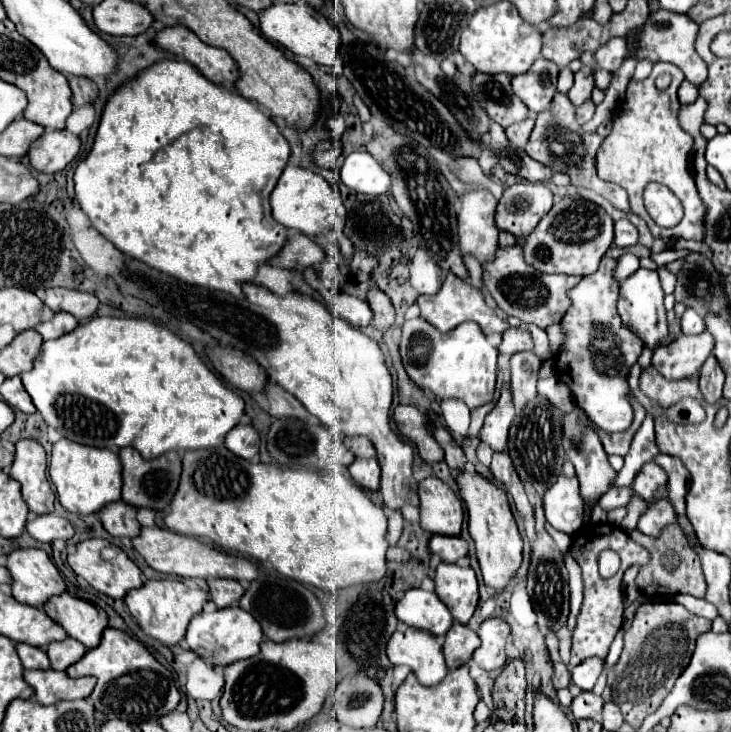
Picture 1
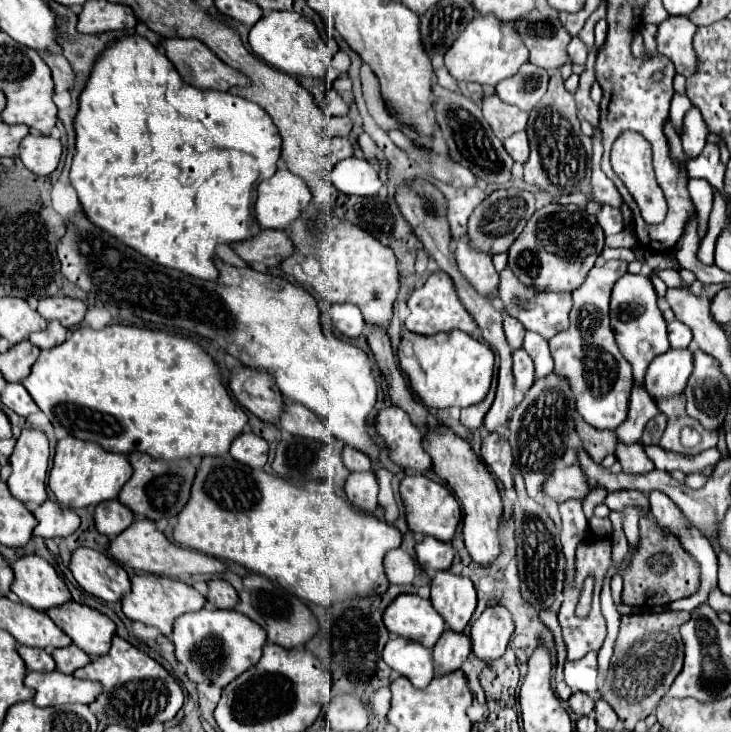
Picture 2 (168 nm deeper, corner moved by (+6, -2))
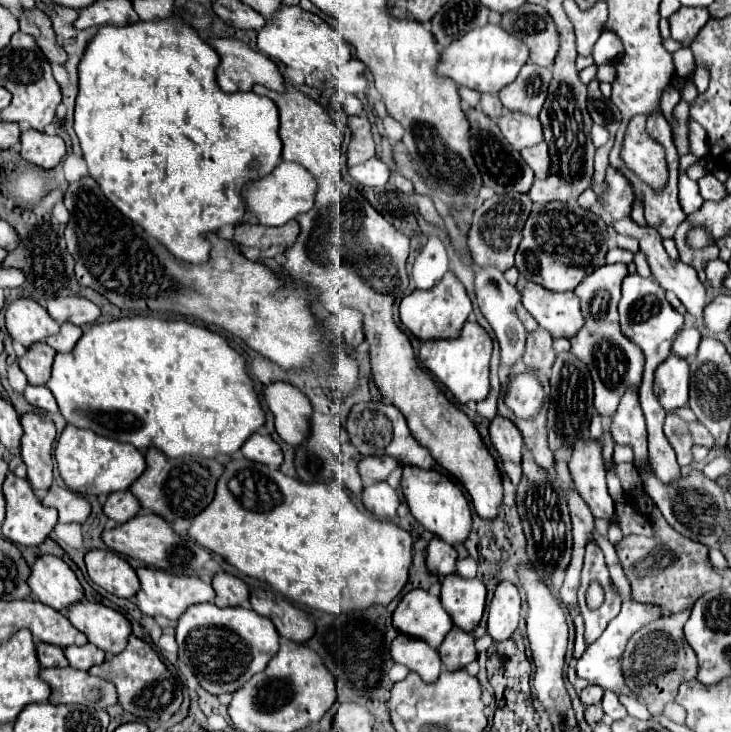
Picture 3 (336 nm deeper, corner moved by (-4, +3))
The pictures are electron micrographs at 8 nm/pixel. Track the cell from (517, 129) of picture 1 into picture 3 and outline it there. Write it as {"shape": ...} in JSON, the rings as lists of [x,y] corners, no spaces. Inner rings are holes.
{"shape":[[[538,142],[536,146],[524,148],[520,154],[528,162],[528,166],[534,170],[534,174],[538,178],[546,178],[546,170],[548,170],[548,164],[550,164],[546,142]]]}

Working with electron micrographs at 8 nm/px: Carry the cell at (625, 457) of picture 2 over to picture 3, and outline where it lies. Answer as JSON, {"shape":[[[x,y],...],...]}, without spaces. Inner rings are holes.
{"shape":[[[628,390],[610,420],[610,432],[614,442],[632,446],[634,460],[646,462],[648,460],[648,444],[646,444],[646,422],[644,414],[638,406],[638,394],[636,390]]]}

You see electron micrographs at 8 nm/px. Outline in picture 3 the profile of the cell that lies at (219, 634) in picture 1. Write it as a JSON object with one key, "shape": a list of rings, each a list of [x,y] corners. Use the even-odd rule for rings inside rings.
{"shape":[[[198,604],[190,606],[186,614],[178,620],[176,626],[176,640],[178,640],[178,656],[184,664],[194,668],[194,674],[204,690],[210,694],[222,694],[222,692],[234,692],[238,690],[244,682],[248,682],[256,672],[262,672],[270,658],[278,652],[280,646],[280,636],[274,630],[274,624],[270,618],[262,618],[254,610],[248,608],[218,608],[216,604]]]}

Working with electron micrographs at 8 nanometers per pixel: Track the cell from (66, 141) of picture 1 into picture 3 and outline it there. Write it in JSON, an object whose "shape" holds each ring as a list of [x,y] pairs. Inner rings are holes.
{"shape":[[[26,130],[26,132],[22,132],[20,142],[22,142],[20,156],[36,166],[46,168],[46,170],[58,166],[62,162],[62,158],[66,156],[66,146],[60,136]]]}

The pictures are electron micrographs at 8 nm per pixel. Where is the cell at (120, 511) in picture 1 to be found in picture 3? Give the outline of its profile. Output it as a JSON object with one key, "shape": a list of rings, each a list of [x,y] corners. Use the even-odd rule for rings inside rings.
{"shape":[[[128,490],[110,494],[104,504],[104,514],[118,524],[124,524],[130,518],[134,518],[138,514],[138,510],[140,510],[140,504]]]}

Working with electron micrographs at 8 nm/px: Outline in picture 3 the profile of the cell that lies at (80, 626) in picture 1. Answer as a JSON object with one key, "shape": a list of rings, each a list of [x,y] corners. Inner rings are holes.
{"shape":[[[86,598],[80,600],[80,602],[76,602],[76,604],[72,604],[72,606],[68,608],[68,620],[70,620],[80,632],[86,634],[88,642],[92,642],[94,646],[98,646],[100,650],[104,650],[104,652],[110,654],[110,656],[114,656],[114,654],[118,654],[118,652],[122,652],[122,650],[126,648],[128,636],[130,636],[130,632],[132,632],[132,626],[130,626],[128,618],[126,618],[124,614],[120,614],[118,610],[108,608],[108,606],[100,604],[100,602],[88,602]]]}

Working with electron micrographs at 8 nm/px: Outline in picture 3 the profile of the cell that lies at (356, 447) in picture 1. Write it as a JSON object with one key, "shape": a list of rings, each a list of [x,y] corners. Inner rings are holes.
{"shape":[[[364,456],[358,462],[358,472],[362,476],[364,486],[378,482],[378,480],[386,480],[388,474],[398,466],[398,462],[394,462],[394,458],[390,456]]]}

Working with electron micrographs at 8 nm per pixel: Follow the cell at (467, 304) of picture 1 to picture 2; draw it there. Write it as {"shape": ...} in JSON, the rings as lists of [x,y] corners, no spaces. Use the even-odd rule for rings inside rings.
{"shape":[[[434,271],[428,277],[428,281],[410,295],[410,299],[408,299],[408,317],[404,321],[404,327],[408,331],[420,333],[420,335],[436,335],[440,331],[450,333],[454,329],[460,329],[464,333],[476,333],[476,329],[478,329],[476,321],[470,317],[470,313],[460,303],[452,279],[444,271]]]}

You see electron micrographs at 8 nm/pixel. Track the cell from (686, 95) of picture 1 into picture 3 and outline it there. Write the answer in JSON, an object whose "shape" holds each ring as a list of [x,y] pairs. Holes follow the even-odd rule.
{"shape":[[[686,48],[686,50],[678,50],[674,52],[674,66],[676,66],[676,74],[682,76],[684,80],[690,78],[690,74],[694,72],[696,64],[694,64],[694,56],[692,56],[692,50]]]}

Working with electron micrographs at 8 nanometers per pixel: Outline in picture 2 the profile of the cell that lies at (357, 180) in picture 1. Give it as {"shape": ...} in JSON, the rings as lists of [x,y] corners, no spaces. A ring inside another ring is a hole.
{"shape":[[[350,157],[340,161],[332,171],[332,183],[338,191],[346,195],[376,195],[382,187],[378,171],[366,161],[358,157]]]}

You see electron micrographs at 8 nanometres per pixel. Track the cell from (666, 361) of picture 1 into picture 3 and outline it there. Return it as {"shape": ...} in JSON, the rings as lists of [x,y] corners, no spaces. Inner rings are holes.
{"shape":[[[670,354],[656,370],[654,390],[666,412],[672,412],[688,402],[690,366],[684,358]]]}

